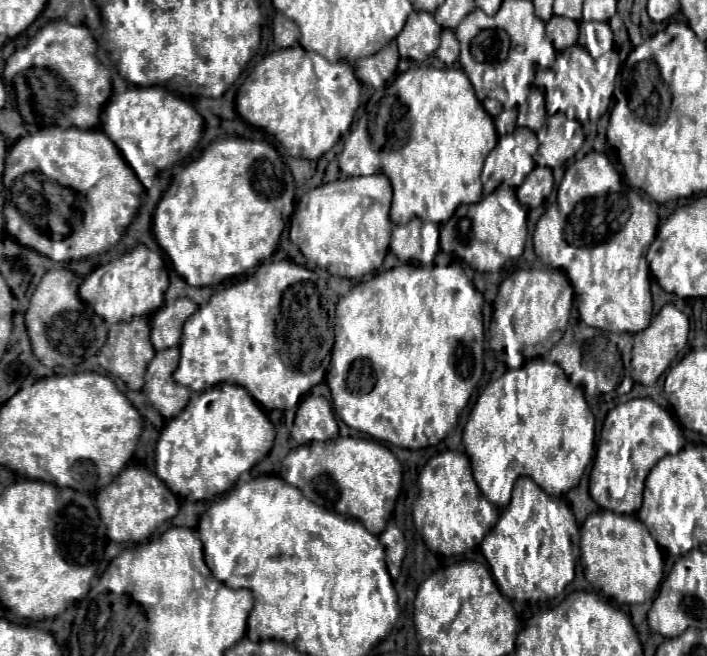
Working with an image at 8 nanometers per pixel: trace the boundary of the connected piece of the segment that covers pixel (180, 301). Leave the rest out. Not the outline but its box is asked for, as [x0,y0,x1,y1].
[151,298,197,350]

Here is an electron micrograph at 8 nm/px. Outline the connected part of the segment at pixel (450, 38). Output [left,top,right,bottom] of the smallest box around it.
[437,30,459,66]

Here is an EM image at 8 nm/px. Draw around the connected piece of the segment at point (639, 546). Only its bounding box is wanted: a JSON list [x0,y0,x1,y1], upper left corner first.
[580,510,663,604]

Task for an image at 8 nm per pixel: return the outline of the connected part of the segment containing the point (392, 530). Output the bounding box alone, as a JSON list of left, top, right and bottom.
[379,524,405,564]

